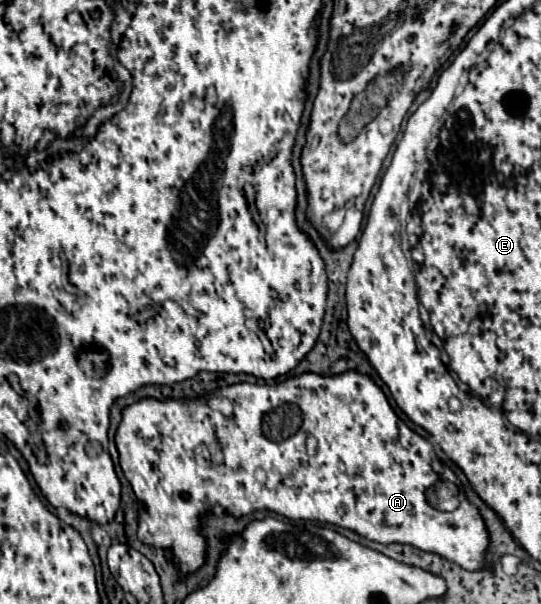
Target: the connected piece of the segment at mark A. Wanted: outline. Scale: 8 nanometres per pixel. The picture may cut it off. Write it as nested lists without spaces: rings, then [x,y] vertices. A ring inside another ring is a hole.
[[[355,369],[339,373],[339,375],[317,375],[317,373],[301,373],[295,377],[289,377],[287,381],[279,383],[279,385],[257,385],[257,383],[237,383],[225,389],[217,389],[217,393],[209,393],[203,395],[199,399],[195,399],[195,405],[189,405],[187,399],[153,399],[153,397],[145,397],[139,399],[137,403],[131,403],[127,407],[123,407],[121,411],[121,421],[117,425],[117,433],[115,433],[115,445],[119,451],[119,465],[123,469],[125,479],[131,483],[133,493],[137,497],[137,501],[143,505],[145,513],[139,513],[139,529],[137,529],[137,537],[141,543],[145,545],[153,545],[157,549],[167,549],[173,555],[173,561],[177,561],[179,571],[183,575],[189,575],[193,571],[197,571],[203,563],[205,563],[205,555],[207,555],[207,541],[201,535],[201,513],[207,513],[207,501],[209,505],[221,505],[231,517],[239,519],[247,513],[253,511],[275,511],[275,513],[285,513],[285,517],[305,517],[305,519],[313,519],[313,521],[323,521],[323,523],[333,523],[345,529],[355,531],[361,537],[367,537],[371,541],[377,543],[407,543],[413,545],[421,551],[429,551],[429,553],[437,553],[443,559],[467,569],[467,571],[479,571],[479,569],[493,569],[489,555],[487,555],[487,547],[489,547],[489,531],[485,527],[485,521],[479,513],[479,509],[475,505],[471,505],[467,501],[467,497],[461,493],[461,501],[459,507],[451,513],[445,511],[437,511],[433,509],[427,499],[425,499],[425,491],[429,489],[429,485],[433,485],[439,479],[449,479],[455,481],[457,485],[459,479],[453,475],[453,471],[441,467],[441,461],[437,459],[437,455],[433,453],[433,445],[417,435],[415,431],[411,431],[407,427],[405,421],[401,421],[395,411],[391,409],[385,393],[381,391],[381,387],[365,373],[359,373]],[[219,395],[227,397],[233,405],[233,411],[229,415],[221,413],[217,409],[217,401]],[[307,435],[313,435],[319,443],[317,447],[317,455],[309,457],[305,451],[305,441]]]

